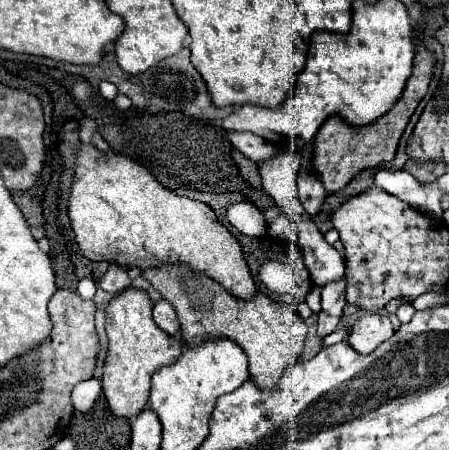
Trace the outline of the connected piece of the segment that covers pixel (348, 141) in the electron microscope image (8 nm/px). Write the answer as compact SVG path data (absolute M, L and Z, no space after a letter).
M417 42L417 54L415 54L415 66L413 66L413 74L407 80L407 86L403 90L403 98L389 110L389 114L381 116L379 122L373 122L365 128L355 128L345 124L339 116L329 118L317 132L315 140L313 140L313 170L315 174L319 174L319 180L325 186L327 194L339 192L341 188L345 188L359 172L367 170L367 168L377 168L385 162L391 162L395 158L397 146L399 146L399 138L409 122L409 118L413 116L415 108L419 106L421 98L427 94L429 88L429 80L433 74L433 54L421 44Z

